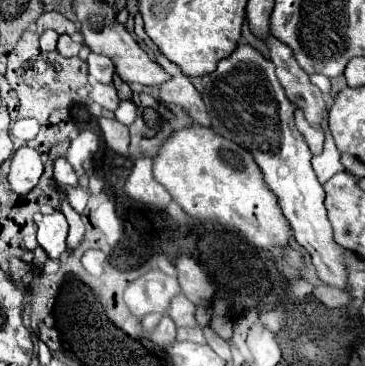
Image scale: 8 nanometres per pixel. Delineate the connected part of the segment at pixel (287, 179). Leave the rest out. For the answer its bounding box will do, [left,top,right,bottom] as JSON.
[201,43,349,289]

